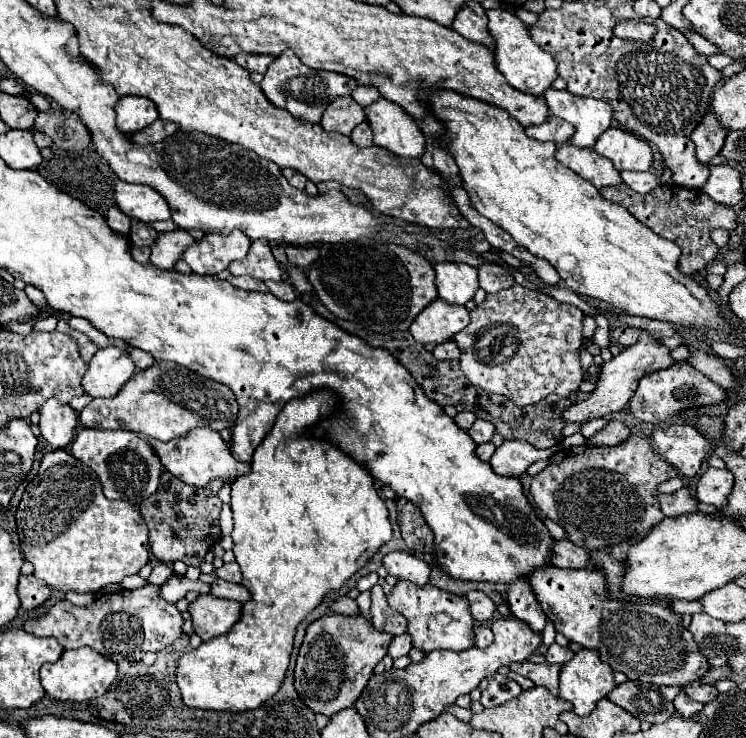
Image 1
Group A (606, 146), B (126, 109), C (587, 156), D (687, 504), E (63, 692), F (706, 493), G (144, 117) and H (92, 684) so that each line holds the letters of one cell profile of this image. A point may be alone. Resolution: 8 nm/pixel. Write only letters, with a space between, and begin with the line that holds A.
A
B G
C
D
E H
F

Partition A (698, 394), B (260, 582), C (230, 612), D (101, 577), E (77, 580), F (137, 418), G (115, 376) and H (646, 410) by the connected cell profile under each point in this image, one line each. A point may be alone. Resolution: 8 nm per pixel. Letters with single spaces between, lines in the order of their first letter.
A H
B
C
D E
F
G

